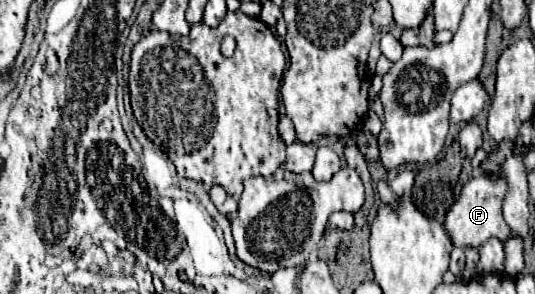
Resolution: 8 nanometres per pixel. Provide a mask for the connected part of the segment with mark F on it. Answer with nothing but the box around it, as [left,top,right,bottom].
[443,173,511,247]

